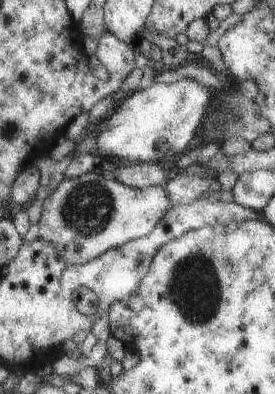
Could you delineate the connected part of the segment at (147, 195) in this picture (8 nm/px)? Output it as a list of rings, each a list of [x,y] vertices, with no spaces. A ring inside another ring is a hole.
[[[96,170],[74,179],[64,178],[45,199],[39,236],[56,244],[68,263],[85,264],[113,247],[147,236],[173,206],[163,185],[136,189]]]

